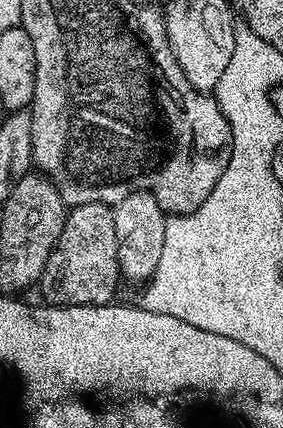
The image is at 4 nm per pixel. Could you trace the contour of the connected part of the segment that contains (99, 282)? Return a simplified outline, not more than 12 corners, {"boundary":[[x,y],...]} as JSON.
{"boundary":[[113,206],[67,210],[38,282],[49,305],[122,285]]}

